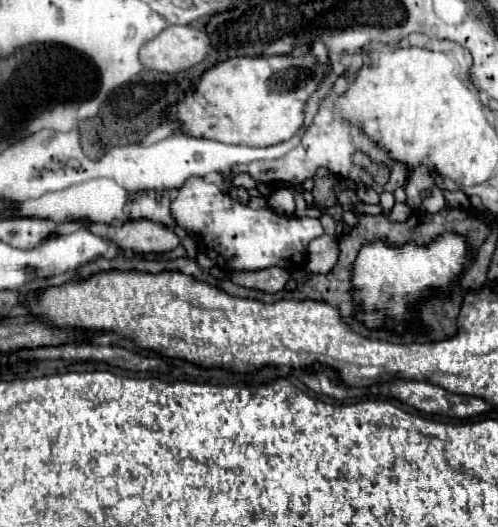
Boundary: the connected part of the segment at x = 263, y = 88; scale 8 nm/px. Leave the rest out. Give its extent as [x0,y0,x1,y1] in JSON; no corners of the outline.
[167,51,325,147]

